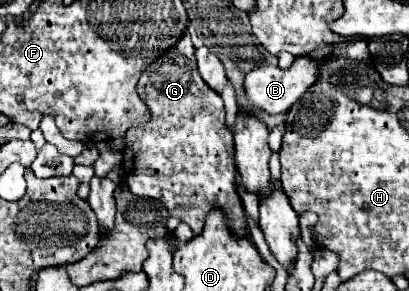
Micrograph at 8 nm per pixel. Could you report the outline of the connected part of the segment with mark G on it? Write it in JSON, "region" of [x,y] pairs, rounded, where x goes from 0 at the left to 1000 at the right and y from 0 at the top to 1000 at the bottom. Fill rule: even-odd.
{"region":[[[455,113],[430,162],[391,189],[342,265],[333,292],[337,326],[367,375],[367,409],[347,436],[318,436],[308,450],[303,512],[303,629],[337,677],[367,677],[401,698],[421,746],[440,746],[465,773],[474,808],[494,801],[504,739],[538,711],[557,753],[557,787],[572,814],[611,814],[597,711],[577,656],[577,567],[572,567],[572,471],[548,423],[548,354],[533,320],[523,320],[499,271],[484,258],[474,155]]]}

